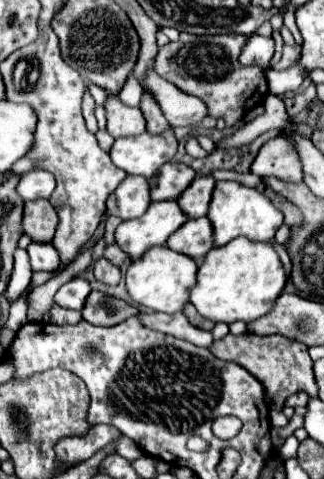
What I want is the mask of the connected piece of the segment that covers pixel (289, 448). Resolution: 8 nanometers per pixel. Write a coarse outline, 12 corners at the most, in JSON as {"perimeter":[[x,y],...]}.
{"perimeter":[[292,435],[279,451],[285,460],[297,457],[300,442]]}

